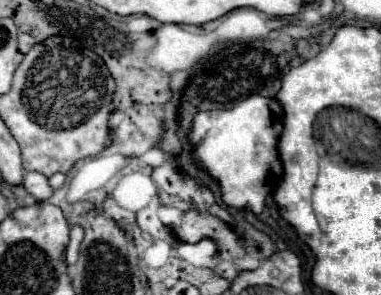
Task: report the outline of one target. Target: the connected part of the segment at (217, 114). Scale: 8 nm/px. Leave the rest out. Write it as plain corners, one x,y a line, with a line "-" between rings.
253,95
239,101
229,111
205,111
203,115
197,115
191,131
191,143
195,145
197,161
219,181
223,201
229,207
251,209
255,215
259,215
267,197
283,177
283,163
277,151
281,133
283,107
279,101

